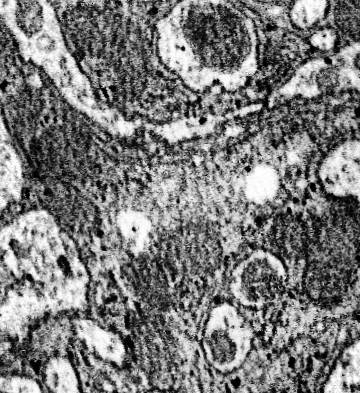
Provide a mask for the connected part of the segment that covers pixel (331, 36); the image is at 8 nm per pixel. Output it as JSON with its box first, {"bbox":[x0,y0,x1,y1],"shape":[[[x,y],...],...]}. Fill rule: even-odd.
{"bbox":[308,27,338,51],"shape":[[[330,27],[317,28],[308,38],[310,45],[319,51],[333,51],[338,42],[337,33]]]}

